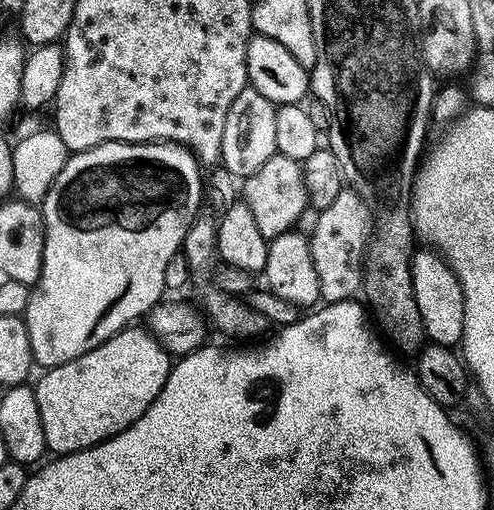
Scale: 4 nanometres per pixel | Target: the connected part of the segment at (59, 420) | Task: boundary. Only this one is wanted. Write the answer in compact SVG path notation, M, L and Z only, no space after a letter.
M132 324L127 327L126 330L119 330L113 337L107 339L106 342L102 342L101 345L93 347L87 354L82 354L80 358L74 358L69 360L65 364L60 366L50 367L46 371L47 374L39 383L34 383L33 389L37 396L37 408L41 411L41 424L45 427L45 444L48 451L52 455L58 456L60 454L72 454L78 450L84 450L85 448L93 448L97 444L101 444L105 440L109 440L113 436L117 436L121 432L125 432L125 428L129 428L129 424L133 424L141 417L142 414L147 411L149 404L153 404L153 400L157 400L157 396L161 392L161 388L165 388L165 380L169 376L173 365L173 358L167 353L167 350L162 347L161 343L151 334L147 328L142 328L138 325Z

